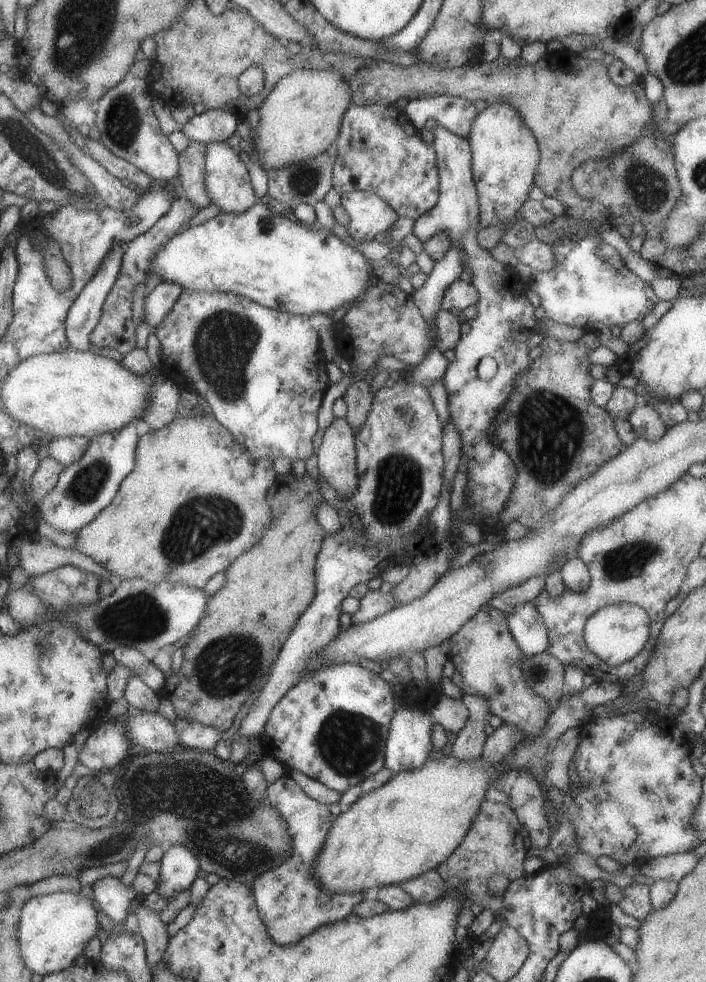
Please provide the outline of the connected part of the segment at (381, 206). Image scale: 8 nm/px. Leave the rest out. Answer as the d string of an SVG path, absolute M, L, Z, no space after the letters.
M366 191L341 193L341 205L349 214L345 228L356 242L374 240L381 232L388 231L399 217L397 212L380 196Z

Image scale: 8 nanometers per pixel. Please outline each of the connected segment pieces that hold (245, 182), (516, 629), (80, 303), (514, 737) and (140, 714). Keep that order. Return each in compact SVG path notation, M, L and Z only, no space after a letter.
M210 143L205 156L205 187L212 203L220 208L222 213L240 214L246 212L258 197L252 189L248 166L240 160L238 152L224 143Z
M534 601L524 602L507 614L510 632L529 657L548 652L549 636L543 616Z
M122 243L116 247L112 247L112 250L104 257L100 270L80 291L80 294L76 297L76 300L67 312L64 325L69 346L73 349L78 349L79 351L91 350L91 334L100 320L104 301L107 299L108 293L112 290L112 285L116 282L116 277L119 275L125 248L126 245Z
M500 725L494 729L492 734L487 736L483 746L481 758L491 765L498 765L517 744L522 742L525 735L512 725Z
M131 708L125 714L127 735L134 744L152 752L168 752L170 748L183 746L174 724L160 713L148 713Z

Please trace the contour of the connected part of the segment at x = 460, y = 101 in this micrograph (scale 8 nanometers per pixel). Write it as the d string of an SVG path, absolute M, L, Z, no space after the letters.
M438 95L410 99L402 113L418 130L423 128L428 118L434 118L440 127L447 128L453 135L468 138L479 112L472 101L465 98Z

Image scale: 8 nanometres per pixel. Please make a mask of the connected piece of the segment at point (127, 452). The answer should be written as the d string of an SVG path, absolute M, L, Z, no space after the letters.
M133 420L119 431L91 439L84 456L78 462L69 464L60 474L56 486L41 498L38 512L42 520L61 533L76 534L112 502L124 477L135 467L139 441L136 424L139 420Z

